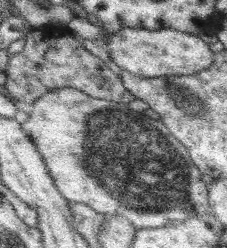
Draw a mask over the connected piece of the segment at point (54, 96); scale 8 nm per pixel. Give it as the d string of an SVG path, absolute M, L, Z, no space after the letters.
M71 87L55 89L40 96L33 104L33 110L25 118L21 118L25 132L36 143L40 153L44 157L44 162L48 167L49 174L56 184L57 190L69 202L83 203L101 214L115 214L125 217L136 229L152 229L165 226L169 221L184 221L190 216L199 215L202 217L210 210L209 190L204 181L201 180L202 172L194 166L189 151L170 133L170 130L159 119L151 119L142 112L131 110L124 102L113 102L93 98L80 90Z

